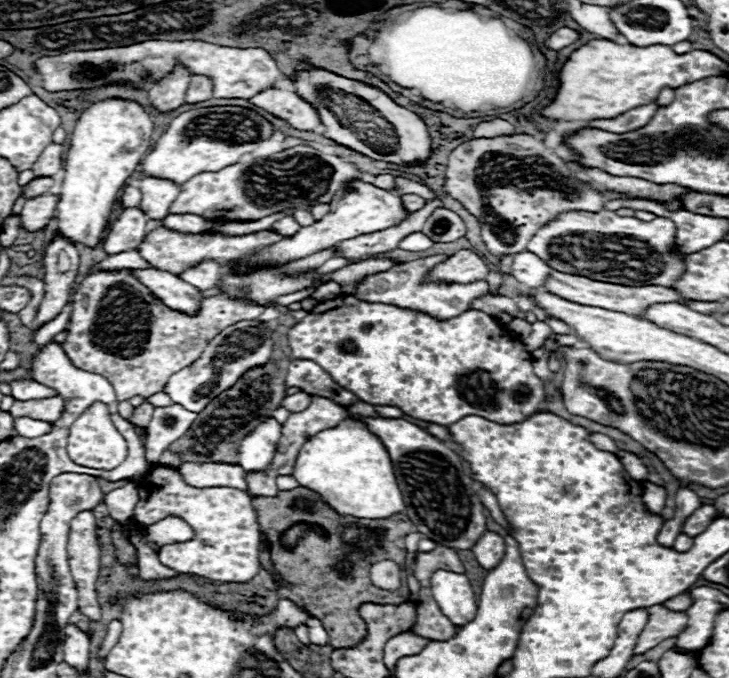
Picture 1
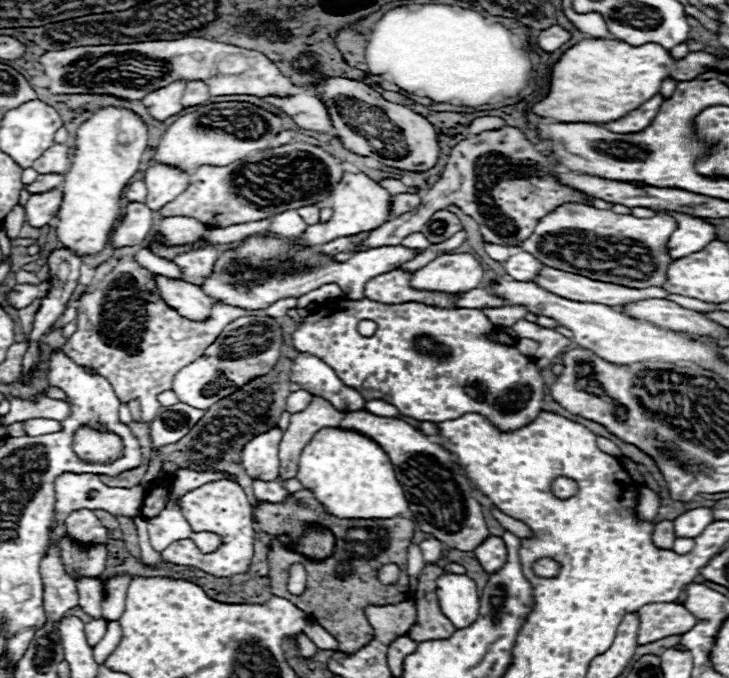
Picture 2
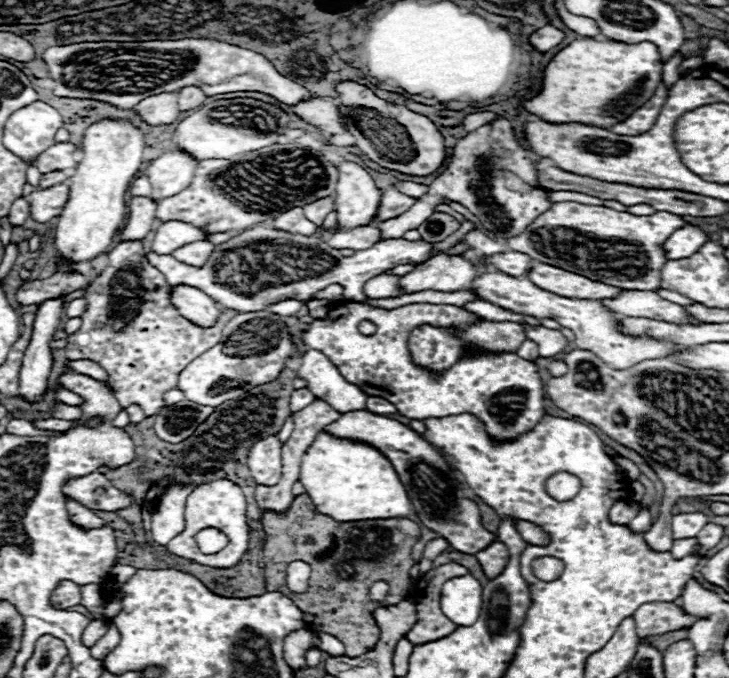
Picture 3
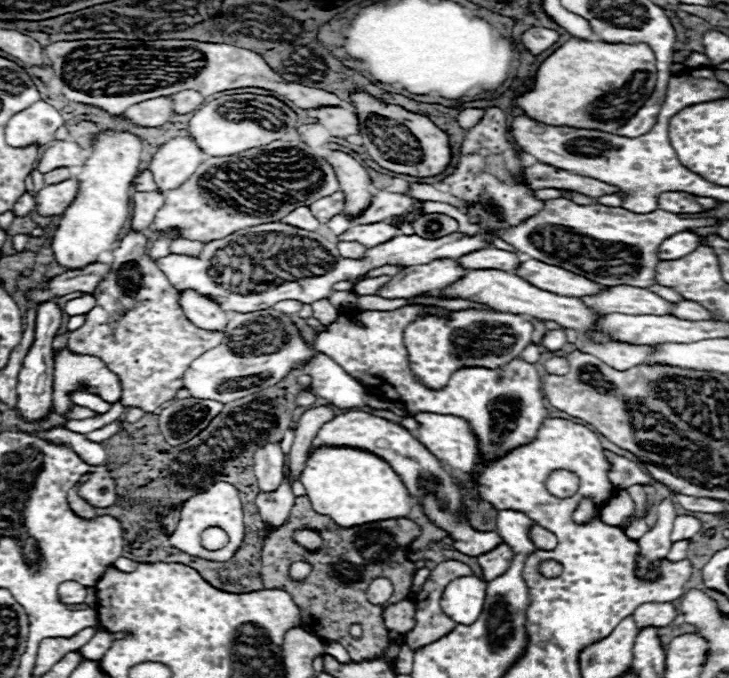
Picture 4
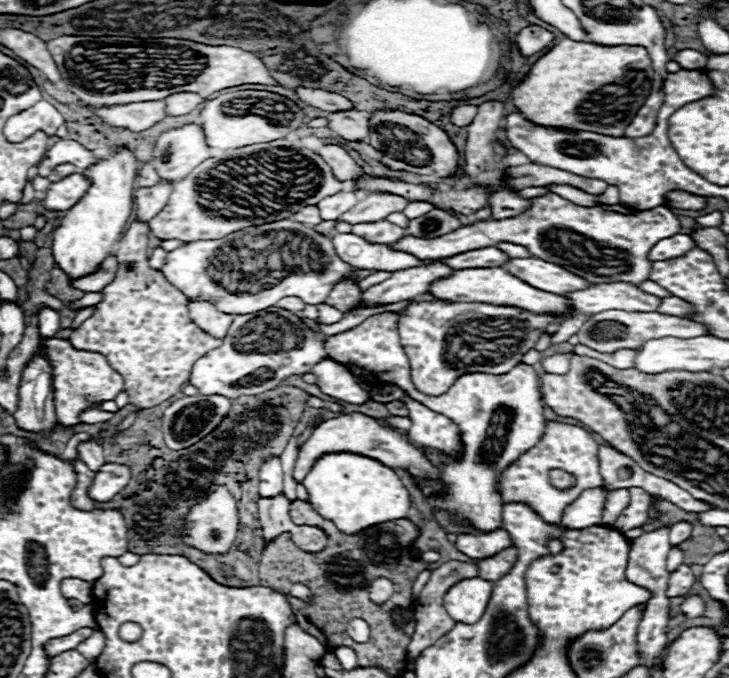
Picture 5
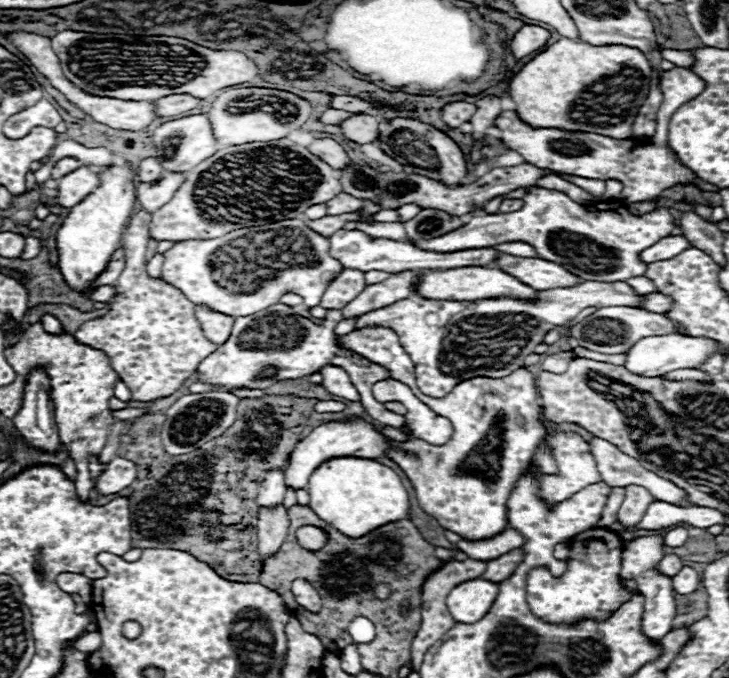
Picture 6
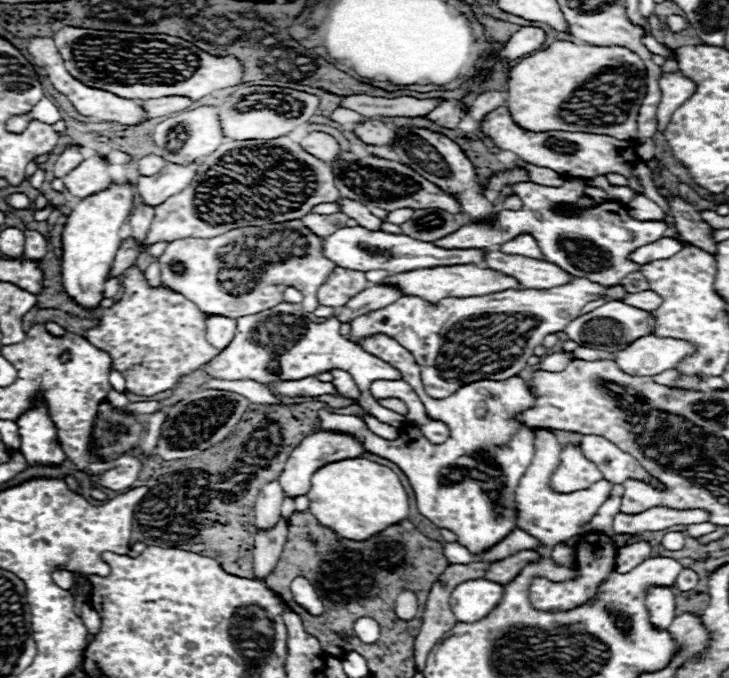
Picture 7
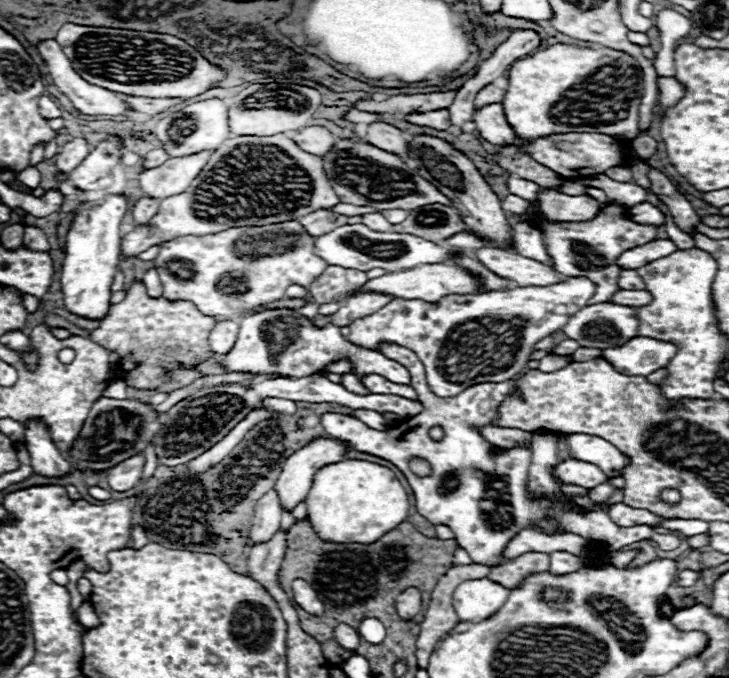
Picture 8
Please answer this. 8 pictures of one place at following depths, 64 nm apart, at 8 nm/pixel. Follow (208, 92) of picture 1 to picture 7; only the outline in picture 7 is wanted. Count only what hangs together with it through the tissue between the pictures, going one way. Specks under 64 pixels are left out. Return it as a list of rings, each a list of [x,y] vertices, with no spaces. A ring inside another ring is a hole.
[[[166,96],[166,98],[158,98],[158,100],[144,100],[142,106],[146,108],[150,118],[156,116],[170,116],[176,112],[182,112],[186,108],[190,108],[194,104],[192,98],[186,96]]]

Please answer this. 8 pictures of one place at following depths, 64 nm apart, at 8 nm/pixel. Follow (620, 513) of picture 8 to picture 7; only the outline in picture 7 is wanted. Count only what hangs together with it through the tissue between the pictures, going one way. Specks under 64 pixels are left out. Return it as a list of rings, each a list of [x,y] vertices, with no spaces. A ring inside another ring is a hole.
[[[656,506],[636,516],[616,514],[616,532],[644,532],[644,530],[666,530],[676,524],[702,524],[708,522],[708,512],[704,510],[676,510]]]

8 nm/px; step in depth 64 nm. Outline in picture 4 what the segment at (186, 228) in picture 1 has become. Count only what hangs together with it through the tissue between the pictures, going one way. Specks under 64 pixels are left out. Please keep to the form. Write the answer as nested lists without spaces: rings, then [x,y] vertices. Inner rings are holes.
[[[170,230],[170,232],[166,232],[166,234],[158,234],[158,238],[154,240],[148,256],[150,256],[152,260],[162,258],[162,256],[168,256],[168,254],[170,254],[170,244],[172,244],[172,240],[176,240],[176,238],[178,238],[178,232],[176,232],[176,230]]]

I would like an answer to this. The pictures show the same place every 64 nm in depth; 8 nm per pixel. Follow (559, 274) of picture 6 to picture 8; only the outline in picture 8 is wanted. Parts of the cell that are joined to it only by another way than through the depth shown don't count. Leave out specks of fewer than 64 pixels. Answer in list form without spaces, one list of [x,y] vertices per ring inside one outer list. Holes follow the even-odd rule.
[[[480,248],[476,250],[476,258],[494,274],[520,284],[532,284],[532,286],[544,286],[544,284],[556,284],[562,282],[560,274],[542,262],[536,262],[532,258],[500,250],[500,248]]]

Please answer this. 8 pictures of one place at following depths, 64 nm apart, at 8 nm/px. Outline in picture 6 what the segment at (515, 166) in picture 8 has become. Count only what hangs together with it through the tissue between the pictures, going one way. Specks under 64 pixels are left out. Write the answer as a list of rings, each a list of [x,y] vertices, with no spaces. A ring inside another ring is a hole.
[[[546,176],[546,178],[538,180],[538,186],[540,188],[548,188],[548,190],[560,190],[562,192],[562,188],[568,186],[568,182],[562,180],[562,178],[558,178],[558,176]]]

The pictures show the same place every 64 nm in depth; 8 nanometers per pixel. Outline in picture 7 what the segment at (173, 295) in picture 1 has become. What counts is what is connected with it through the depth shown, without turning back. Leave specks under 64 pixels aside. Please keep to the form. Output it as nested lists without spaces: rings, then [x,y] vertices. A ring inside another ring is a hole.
[[[204,314],[204,316],[206,316],[206,340],[218,350],[226,348],[234,338],[236,320],[228,316],[212,316],[212,314]]]

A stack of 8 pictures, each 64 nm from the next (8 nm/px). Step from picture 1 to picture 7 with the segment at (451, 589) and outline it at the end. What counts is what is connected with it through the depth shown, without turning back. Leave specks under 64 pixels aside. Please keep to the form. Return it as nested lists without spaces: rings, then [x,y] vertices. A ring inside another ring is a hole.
[[[478,578],[462,582],[450,596],[450,608],[458,622],[478,622],[496,608],[504,588],[502,584]]]

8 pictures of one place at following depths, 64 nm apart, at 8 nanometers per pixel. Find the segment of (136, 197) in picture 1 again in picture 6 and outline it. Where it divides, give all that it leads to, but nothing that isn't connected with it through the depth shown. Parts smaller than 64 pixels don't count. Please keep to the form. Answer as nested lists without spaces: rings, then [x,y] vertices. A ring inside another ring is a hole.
[[[146,158],[140,162],[138,168],[138,182],[154,182],[160,178],[162,166],[156,162],[156,158]]]

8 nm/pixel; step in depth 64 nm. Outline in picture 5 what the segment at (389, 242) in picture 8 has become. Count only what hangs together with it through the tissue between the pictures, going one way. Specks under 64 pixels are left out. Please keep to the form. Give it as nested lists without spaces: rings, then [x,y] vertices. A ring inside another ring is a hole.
[[[336,234],[334,236],[334,248],[336,254],[352,264],[358,270],[386,270],[386,272],[396,272],[420,264],[430,264],[432,260],[416,260],[410,254],[404,252],[392,252],[386,248],[386,244],[368,244],[364,238],[354,236],[354,234]],[[496,246],[492,248],[480,248],[480,250],[472,250],[472,252],[464,252],[460,256],[442,260],[446,262],[450,268],[460,270],[460,268],[494,268],[494,266],[504,266],[510,260],[510,256],[502,250],[498,250]]]

